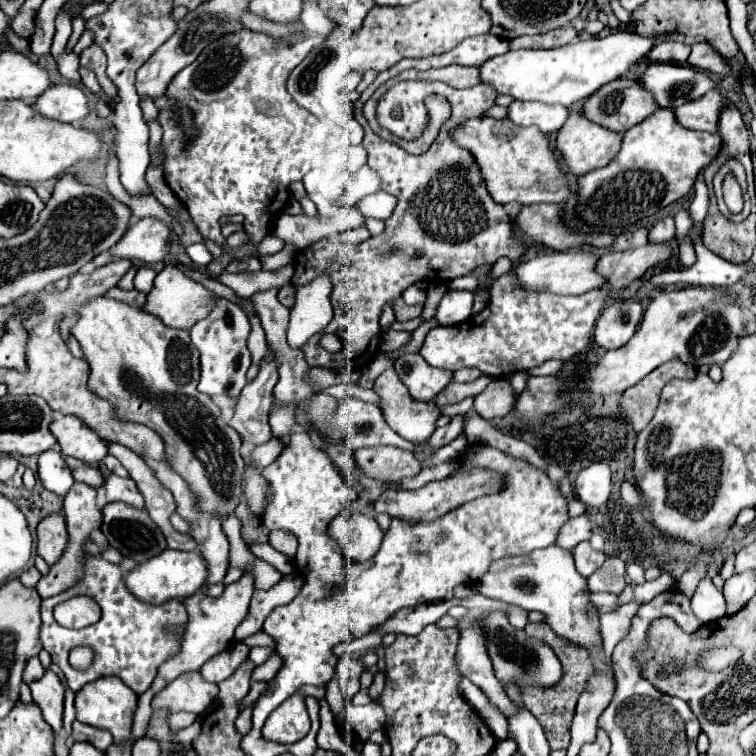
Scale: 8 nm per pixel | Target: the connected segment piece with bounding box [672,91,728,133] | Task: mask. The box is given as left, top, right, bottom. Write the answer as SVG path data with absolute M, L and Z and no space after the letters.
M708 91L702 99L694 99L694 103L684 103L682 107L674 107L672 111L682 127L714 133L718 127L718 115L726 101L728 99L720 93Z

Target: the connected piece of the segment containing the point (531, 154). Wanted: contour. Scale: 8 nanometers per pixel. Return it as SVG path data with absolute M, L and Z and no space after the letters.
M478 117L460 123L450 131L454 143L470 151L474 161L482 171L482 181L490 197L504 203L562 203L568 197L568 181L558 167L558 161L548 147L548 137L538 131L538 127L518 127L508 119Z

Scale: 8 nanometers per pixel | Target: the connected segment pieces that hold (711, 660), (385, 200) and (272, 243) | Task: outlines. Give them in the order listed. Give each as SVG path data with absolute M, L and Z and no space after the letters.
M718 647L700 655L700 665L706 671L724 671L742 661L742 651L738 647Z
M376 191L376 193L368 195L368 197L364 197L364 199L360 201L358 209L360 209L360 213L362 213L364 217L376 217L376 219L386 221L386 219L392 215L396 203L398 203L398 201L396 201L394 195L384 193L384 191Z
M268 235L260 245L258 245L258 257L264 257L264 255L274 255L278 253L280 249L284 247L284 241L274 237L274 235Z

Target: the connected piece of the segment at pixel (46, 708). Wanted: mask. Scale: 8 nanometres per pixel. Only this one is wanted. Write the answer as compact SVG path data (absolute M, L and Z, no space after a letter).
M46 671L42 679L30 683L32 699L42 709L44 721L60 733L62 729L62 711L64 711L64 687L56 673Z

